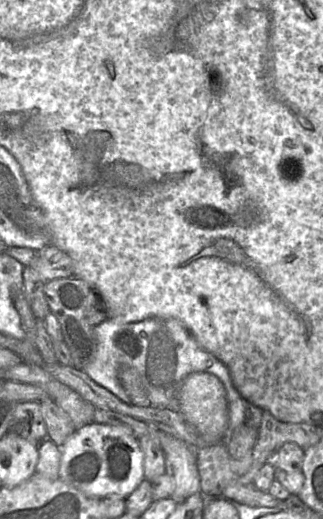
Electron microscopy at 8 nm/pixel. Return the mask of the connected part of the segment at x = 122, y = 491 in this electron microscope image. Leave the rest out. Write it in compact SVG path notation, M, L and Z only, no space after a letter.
M91 423L76 429L61 447L59 478L85 495L127 498L145 479L144 455L138 440L123 427Z

